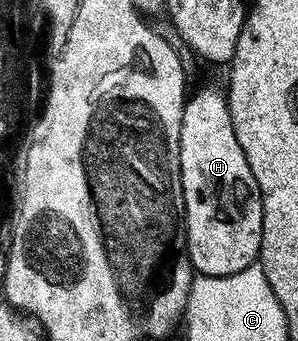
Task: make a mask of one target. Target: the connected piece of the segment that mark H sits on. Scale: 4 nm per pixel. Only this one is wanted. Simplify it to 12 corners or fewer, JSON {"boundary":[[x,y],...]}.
{"boundary":[[220,90],[179,140],[192,270],[254,266],[261,191]]}

